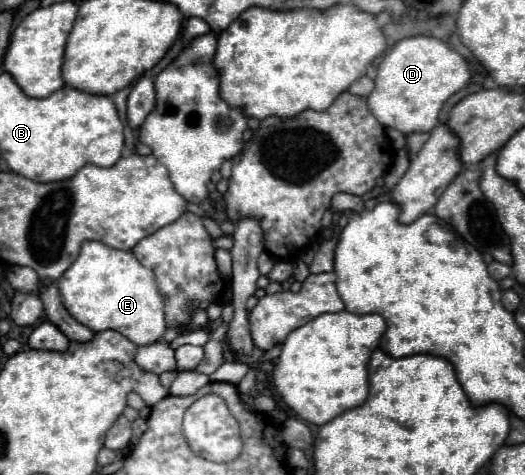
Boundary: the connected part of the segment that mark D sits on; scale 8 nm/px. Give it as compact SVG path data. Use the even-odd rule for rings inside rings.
M429 36L403 38L381 60L373 94L367 96L367 106L385 128L395 128L403 134L429 132L437 124L443 102L465 88L469 78L469 64L445 42Z

